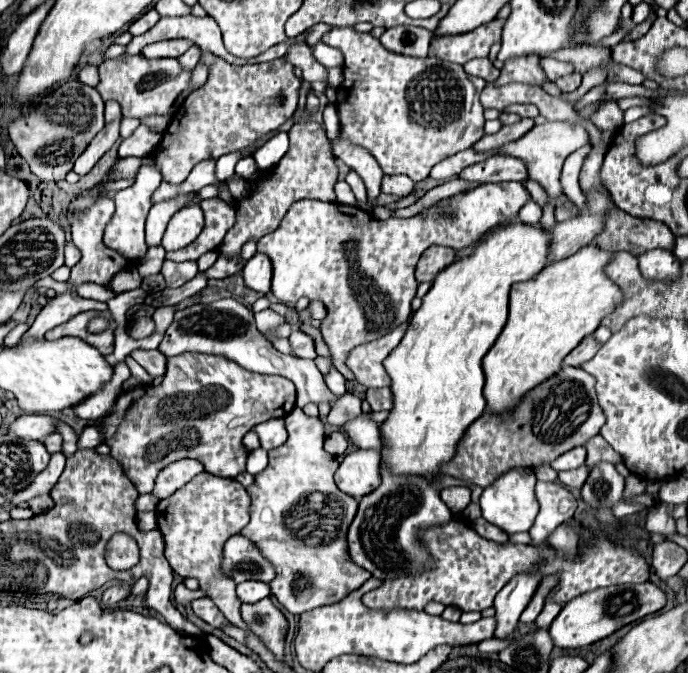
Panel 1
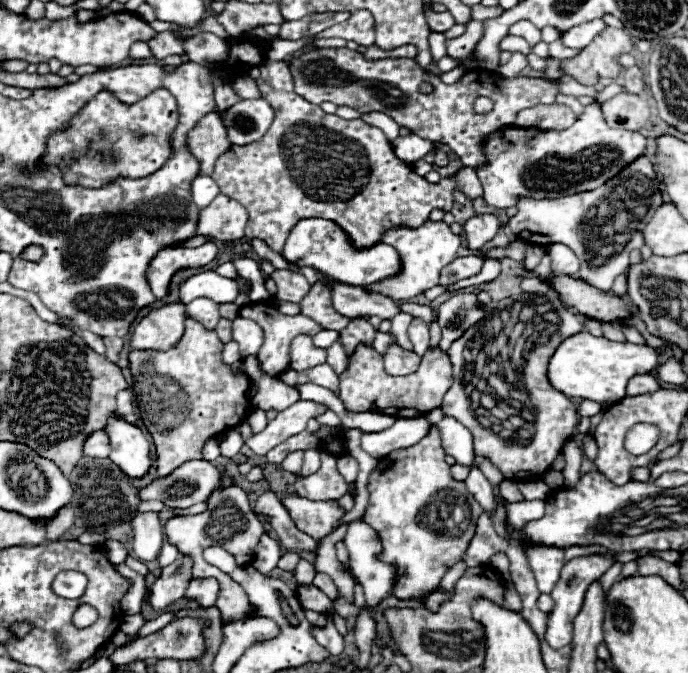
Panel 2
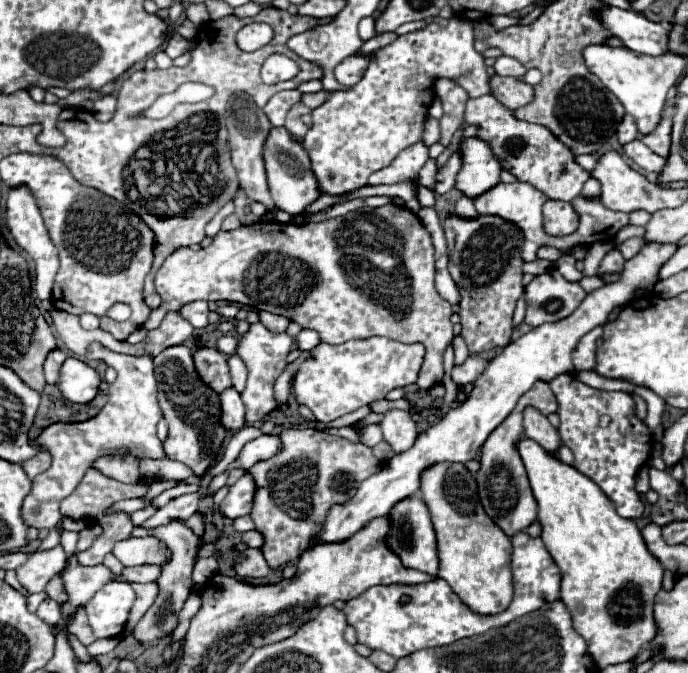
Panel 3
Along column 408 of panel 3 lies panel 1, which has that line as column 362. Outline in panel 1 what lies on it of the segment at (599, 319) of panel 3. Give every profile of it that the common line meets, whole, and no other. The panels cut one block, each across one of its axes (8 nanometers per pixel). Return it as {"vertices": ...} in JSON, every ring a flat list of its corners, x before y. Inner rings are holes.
{"vertices":[[354,450,344,456,340,468,334,474,336,486,360,500,368,492,380,486,380,452,378,450]]}

